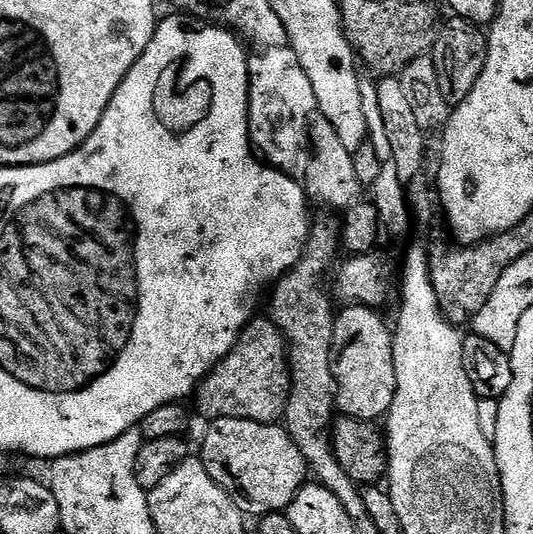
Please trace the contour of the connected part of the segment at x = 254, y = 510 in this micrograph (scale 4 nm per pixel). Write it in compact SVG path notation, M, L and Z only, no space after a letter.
M217 419L206 426L203 466L248 518L281 513L293 503L309 477L306 459L282 424L262 425L249 419Z

